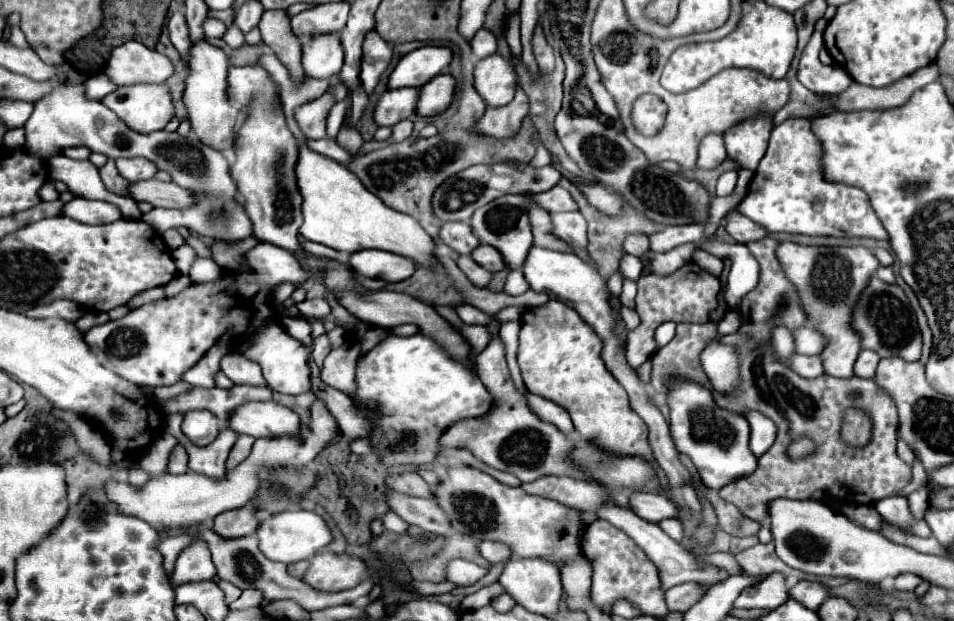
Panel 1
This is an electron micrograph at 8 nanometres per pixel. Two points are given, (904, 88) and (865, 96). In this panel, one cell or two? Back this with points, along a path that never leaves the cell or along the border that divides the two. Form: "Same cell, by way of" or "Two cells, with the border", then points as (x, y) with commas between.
Same cell, by way of (884, 97)

